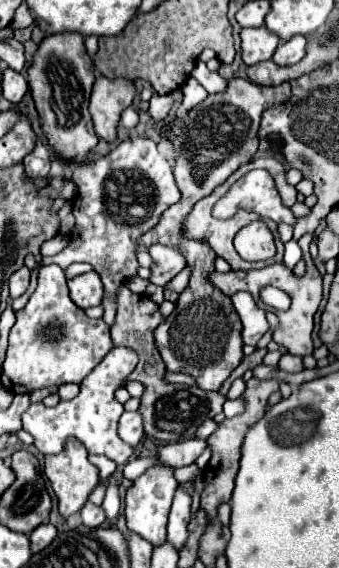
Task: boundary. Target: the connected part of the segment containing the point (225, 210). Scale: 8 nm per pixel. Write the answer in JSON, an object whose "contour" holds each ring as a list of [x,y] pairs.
{"contour":[[[250,170],[238,182],[234,182],[234,186],[230,186],[230,190],[214,204],[212,216],[226,220],[232,218],[236,210],[256,212],[258,216],[274,222],[296,222],[290,208],[282,206],[274,180],[266,170]]]}

